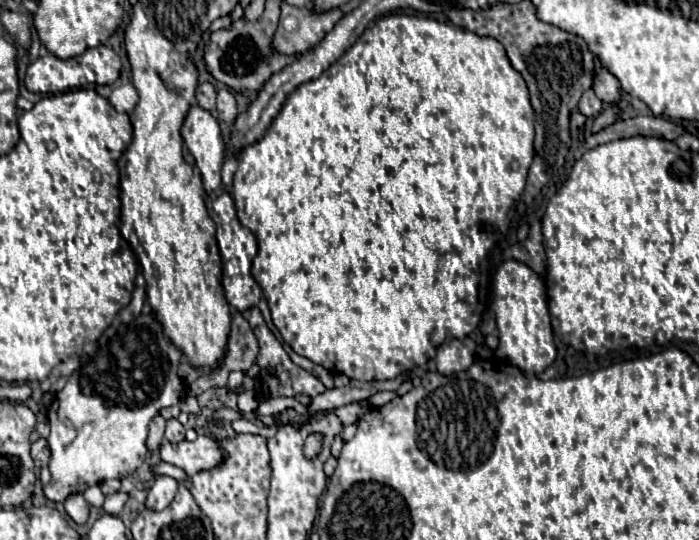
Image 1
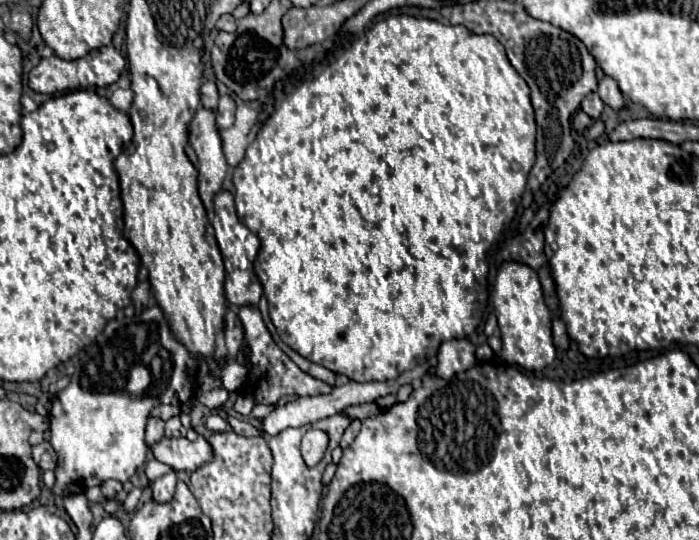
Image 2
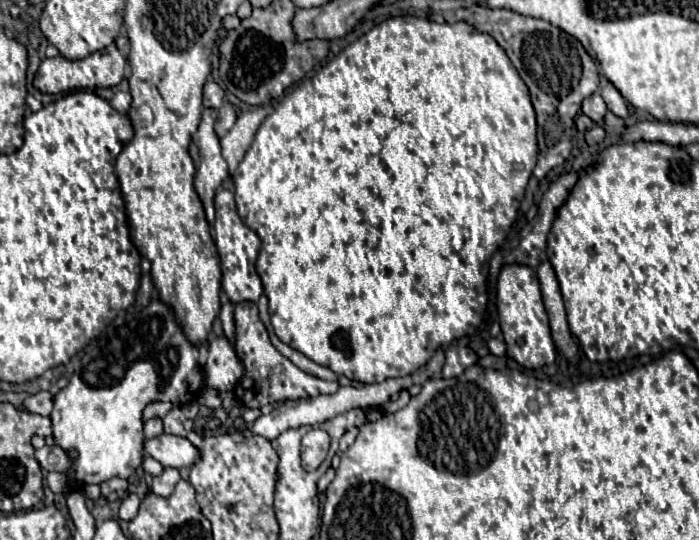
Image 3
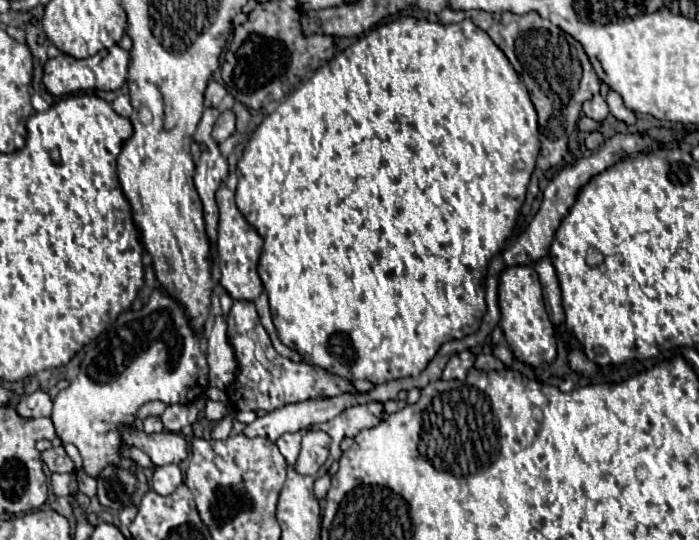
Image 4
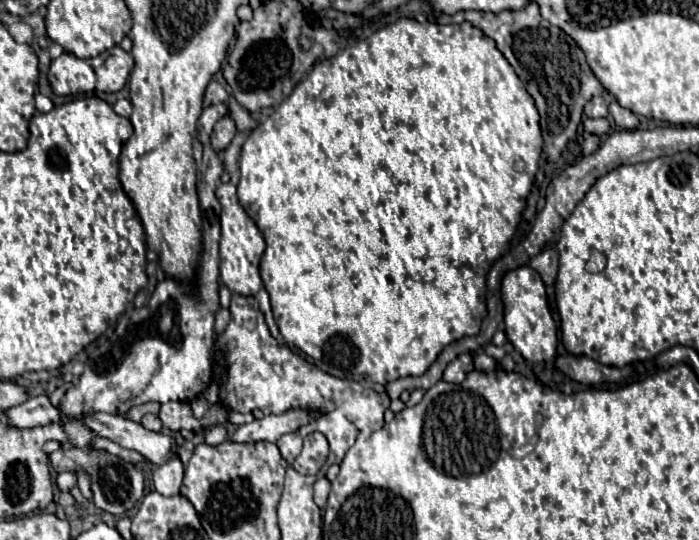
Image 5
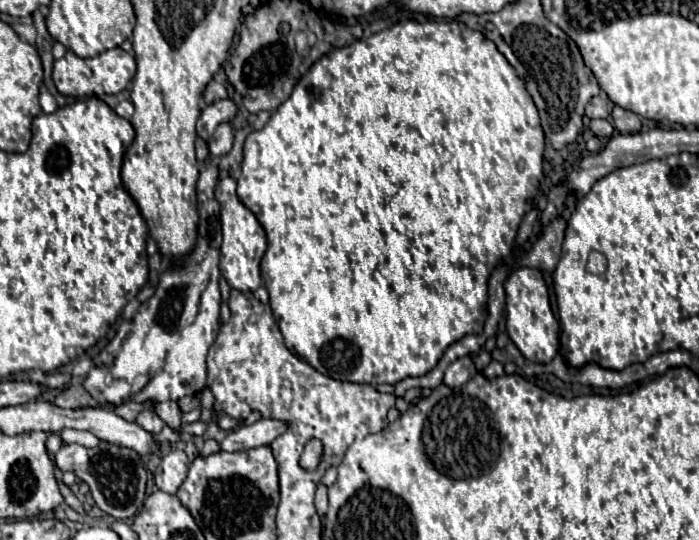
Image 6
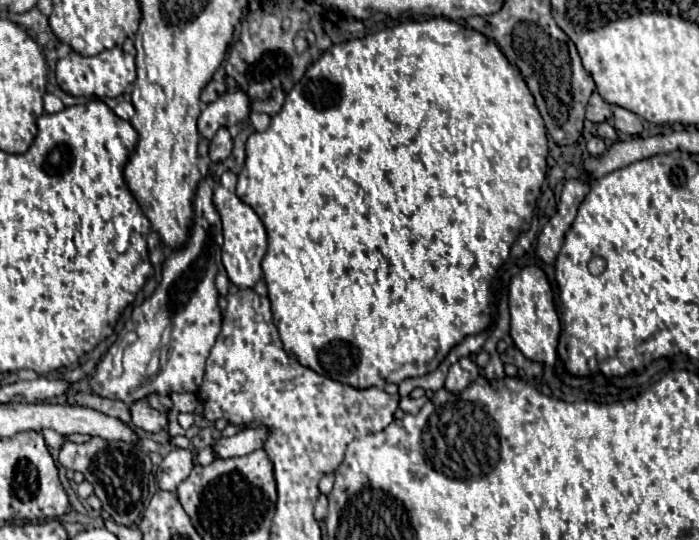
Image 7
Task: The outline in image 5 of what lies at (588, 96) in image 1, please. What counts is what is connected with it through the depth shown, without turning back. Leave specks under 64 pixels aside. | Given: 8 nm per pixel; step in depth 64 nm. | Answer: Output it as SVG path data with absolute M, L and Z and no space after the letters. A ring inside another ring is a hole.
M602 96L598 98L592 98L586 106L584 106L584 114L588 118L606 118L608 116L608 104Z

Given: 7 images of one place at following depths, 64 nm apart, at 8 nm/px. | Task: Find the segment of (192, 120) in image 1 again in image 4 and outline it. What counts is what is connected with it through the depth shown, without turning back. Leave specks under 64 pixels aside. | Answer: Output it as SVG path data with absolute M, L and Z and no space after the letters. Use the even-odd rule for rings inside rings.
M206 108L198 124L198 130L194 134L194 140L200 144L200 150L202 150L202 156L196 166L196 174L194 174L194 184L204 204L206 232L208 232L212 246L216 244L216 226L218 226L218 206L214 200L214 192L220 188L220 184L228 176L228 162L224 162L212 138L212 126L218 116L220 112L216 108Z

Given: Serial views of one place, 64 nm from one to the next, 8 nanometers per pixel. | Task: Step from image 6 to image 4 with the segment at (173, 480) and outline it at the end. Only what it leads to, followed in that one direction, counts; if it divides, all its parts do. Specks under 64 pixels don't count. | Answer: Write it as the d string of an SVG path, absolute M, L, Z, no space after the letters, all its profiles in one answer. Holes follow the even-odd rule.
M170 464L170 466L162 466L162 468L156 468L154 470L154 478L152 478L152 488L162 494L162 496L168 496L176 490L176 486L182 482L182 472L176 464Z

